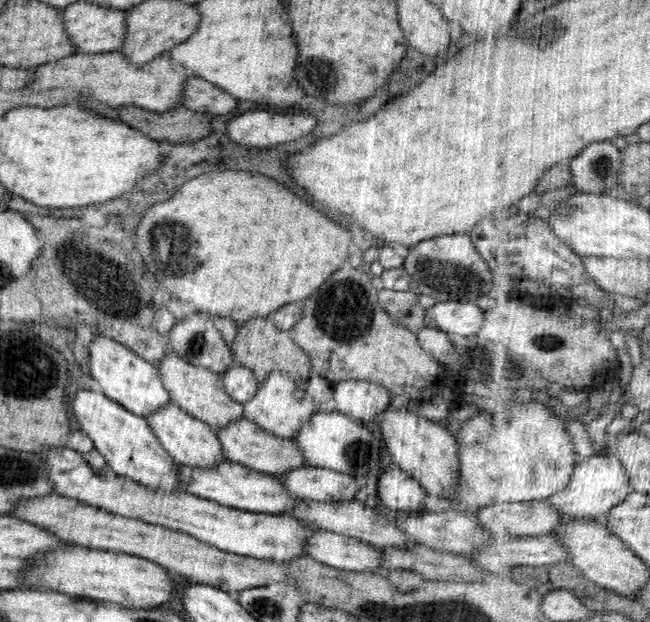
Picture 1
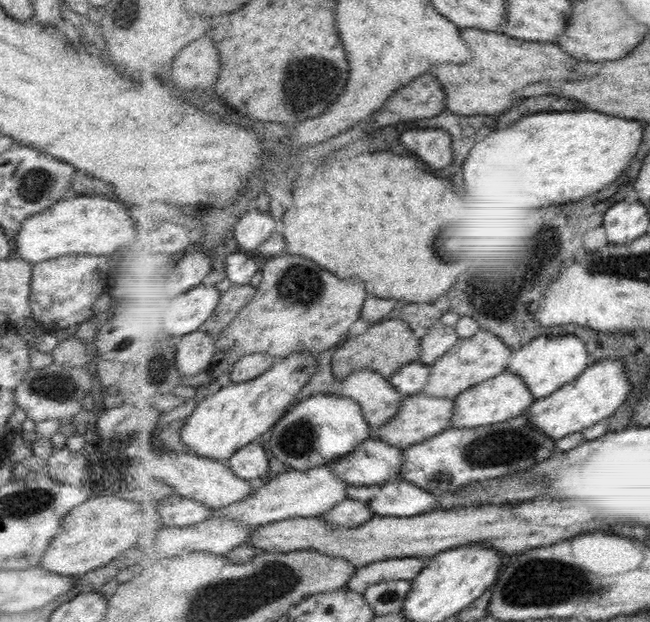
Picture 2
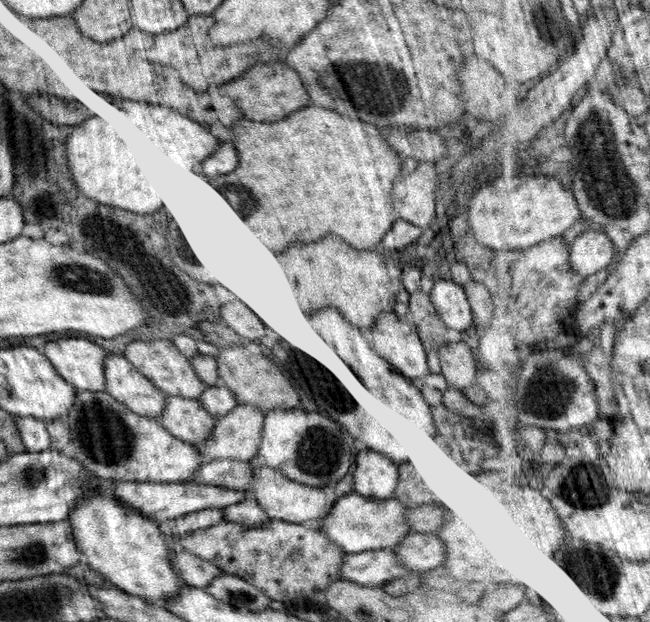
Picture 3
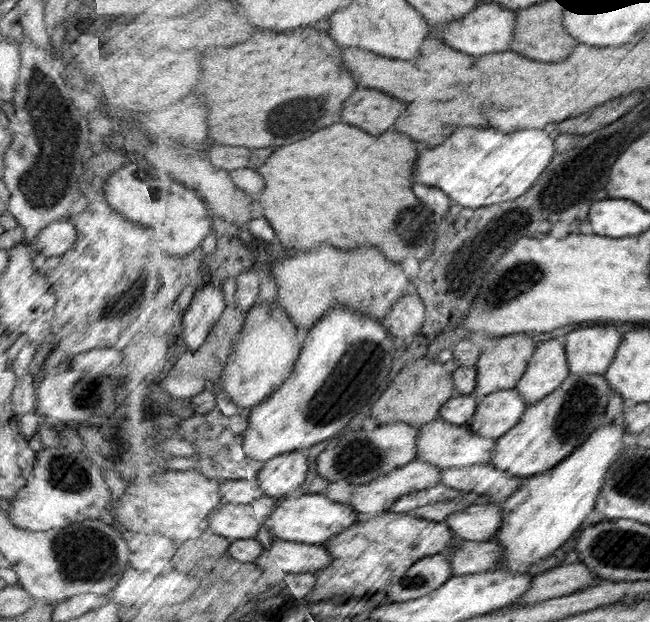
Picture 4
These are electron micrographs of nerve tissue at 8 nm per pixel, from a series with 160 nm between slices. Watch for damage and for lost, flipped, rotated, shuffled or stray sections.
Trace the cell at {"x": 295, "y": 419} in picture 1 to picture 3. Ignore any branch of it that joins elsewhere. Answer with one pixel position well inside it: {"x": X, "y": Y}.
{"x": 236, "y": 436}

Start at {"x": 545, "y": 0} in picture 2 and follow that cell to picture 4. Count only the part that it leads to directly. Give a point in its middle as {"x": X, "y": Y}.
{"x": 489, "y": 30}

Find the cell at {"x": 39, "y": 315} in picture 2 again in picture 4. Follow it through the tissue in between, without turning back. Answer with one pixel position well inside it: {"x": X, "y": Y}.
{"x": 59, "y": 236}

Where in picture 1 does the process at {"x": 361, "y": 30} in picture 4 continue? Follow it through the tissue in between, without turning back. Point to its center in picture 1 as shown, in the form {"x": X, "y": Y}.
{"x": 235, "y": 47}

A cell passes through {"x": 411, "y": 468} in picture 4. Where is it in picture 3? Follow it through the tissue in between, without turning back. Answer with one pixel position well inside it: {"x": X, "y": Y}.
{"x": 280, "y": 498}

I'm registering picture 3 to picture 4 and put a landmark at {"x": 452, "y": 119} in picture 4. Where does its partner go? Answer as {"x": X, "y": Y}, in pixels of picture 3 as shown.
{"x": 193, "y": 98}

